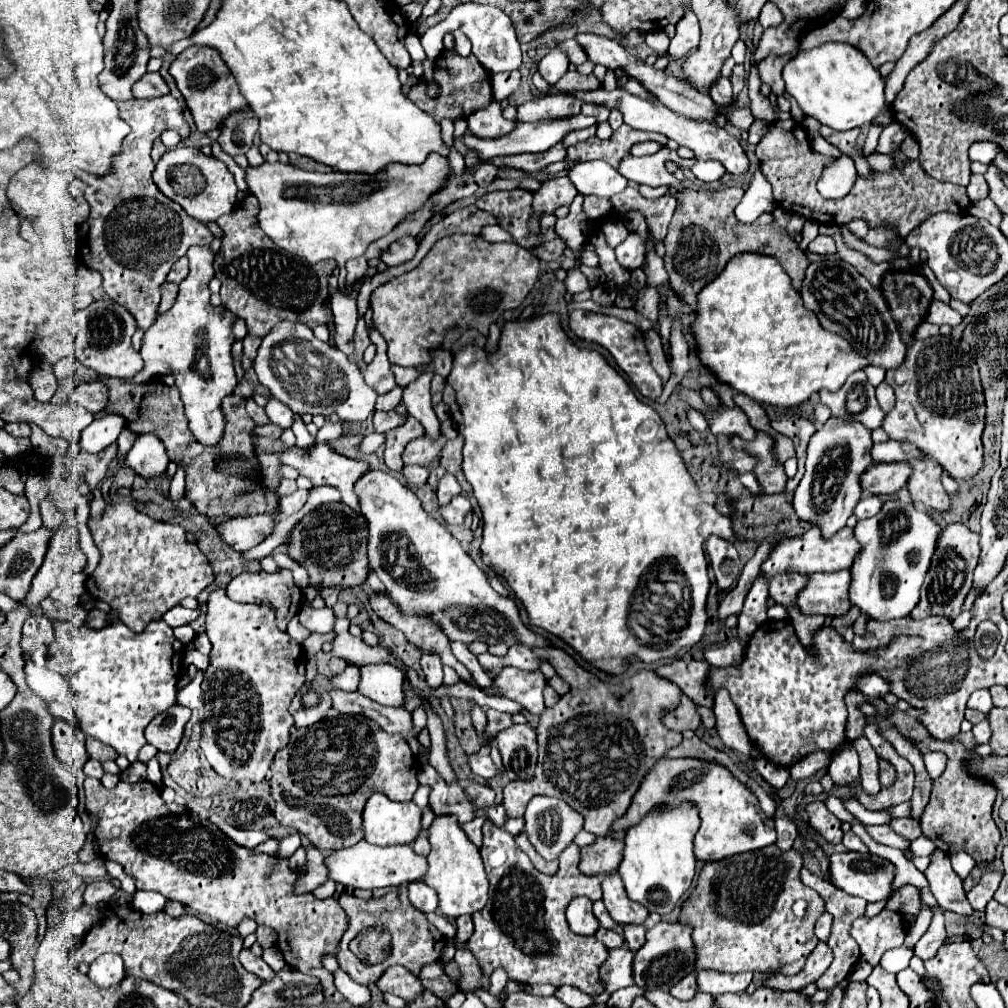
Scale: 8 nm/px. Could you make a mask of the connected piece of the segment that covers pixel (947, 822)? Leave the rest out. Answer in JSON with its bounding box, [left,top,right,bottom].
[913,738,999,864]

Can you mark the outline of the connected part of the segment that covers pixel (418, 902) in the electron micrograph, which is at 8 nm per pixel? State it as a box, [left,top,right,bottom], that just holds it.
[409,882,439,912]

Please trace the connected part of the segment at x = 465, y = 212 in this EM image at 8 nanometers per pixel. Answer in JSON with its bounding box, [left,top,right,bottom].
[411,206,498,268]

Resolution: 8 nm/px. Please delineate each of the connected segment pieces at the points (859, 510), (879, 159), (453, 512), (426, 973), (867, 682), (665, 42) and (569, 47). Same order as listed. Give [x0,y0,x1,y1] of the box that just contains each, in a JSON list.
[[855,496,881,520],[867,154,895,170],[439,494,471,524],[419,962,443,980],[855,674,889,698],[645,30,669,54],[559,40,587,66]]

